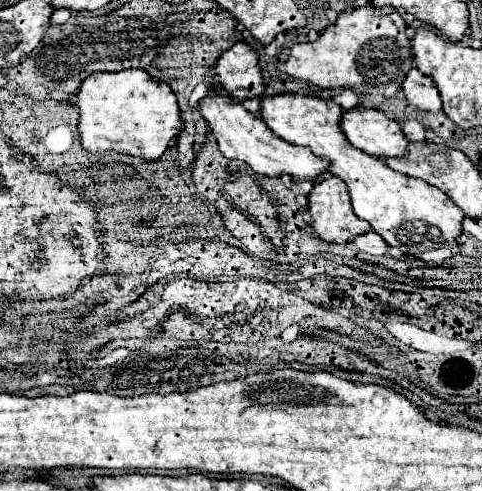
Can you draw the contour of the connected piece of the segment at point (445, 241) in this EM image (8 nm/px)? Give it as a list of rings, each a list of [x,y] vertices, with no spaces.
[[[282,93],[282,95],[262,95],[260,97],[260,117],[264,119],[264,123],[284,141],[288,143],[296,143],[296,145],[306,145],[312,149],[314,155],[324,155],[328,159],[332,159],[332,175],[340,177],[352,195],[352,207],[354,213],[368,221],[370,227],[392,247],[398,247],[404,255],[412,255],[418,257],[426,263],[436,263],[442,265],[446,259],[450,259],[454,253],[458,253],[458,237],[462,235],[462,221],[464,221],[464,211],[460,207],[456,207],[456,203],[442,193],[440,189],[396,173],[394,169],[390,169],[382,159],[378,157],[370,157],[368,153],[362,153],[360,149],[352,147],[346,139],[344,133],[340,131],[338,119],[342,117],[342,107],[336,105],[332,99],[318,99],[312,95],[294,95],[294,93]]]

